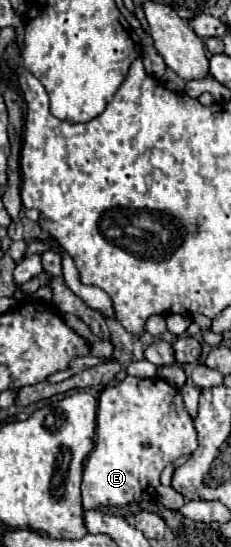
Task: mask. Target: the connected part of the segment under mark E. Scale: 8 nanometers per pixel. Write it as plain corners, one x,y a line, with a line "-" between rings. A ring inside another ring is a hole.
126,376
116,386
104,388
98,398
96,412
96,446
86,458
82,476
82,504
84,508
124,506
128,502
152,500
160,486
160,474
166,466
198,448
192,416
188,414
182,394
162,378
134,378

